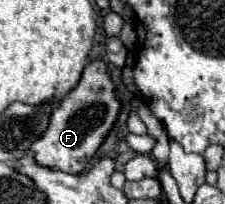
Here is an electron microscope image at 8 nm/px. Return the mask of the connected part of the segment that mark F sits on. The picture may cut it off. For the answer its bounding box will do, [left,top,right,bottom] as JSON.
[29,59,123,175]

